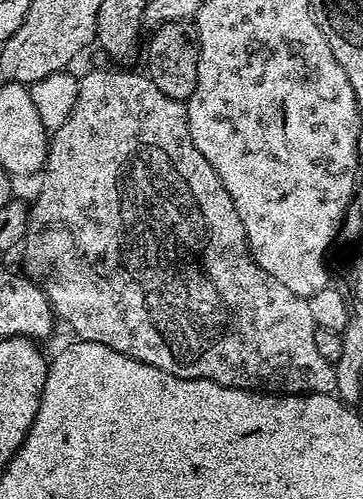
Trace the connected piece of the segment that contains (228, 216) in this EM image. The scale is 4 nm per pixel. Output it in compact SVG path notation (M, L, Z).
M110 67L114 69L94 69L91 73L81 75L78 82L78 94L76 95L75 105L72 107L71 114L68 119L64 119L64 127L53 130L52 136L48 141L46 150L46 164L41 170L42 186L38 189L38 194L34 197L34 205L29 206L28 216L26 219L26 234L22 236L20 246L20 254L22 253L22 265L25 276L31 281L35 281L37 285L45 293L50 301L50 308L54 311L55 318L60 319L74 332L73 336L80 341L91 341L92 343L100 343L104 347L112 347L112 351L120 351L120 355L128 355L132 359L136 359L140 363L148 363L152 367L156 367L160 371L168 371L177 377L184 379L200 379L201 381L211 381L212 383L220 383L224 387L232 387L233 389L248 389L251 391L265 391L271 395L301 395L304 393L328 393L333 394L336 389L336 371L333 364L324 359L324 355L320 355L320 351L316 351L316 335L314 320L312 319L312 307L309 300L300 295L296 295L292 291L288 291L288 287L276 283L276 279L272 279L272 275L264 272L257 263L254 262L250 255L249 248L246 243L244 229L240 223L240 215L236 215L236 207L232 203L232 199L228 195L228 191L224 187L224 183L220 183L220 179L216 175L216 171L212 167L212 163L208 163L208 159L204 159L204 155L200 155L200 151L196 147L196 143L192 143L192 135L190 128L186 122L186 106L176 99L168 99L168 95L164 95L164 91L160 91L160 87L156 87L156 83L152 83L152 79L145 72L125 73L125 68Z

